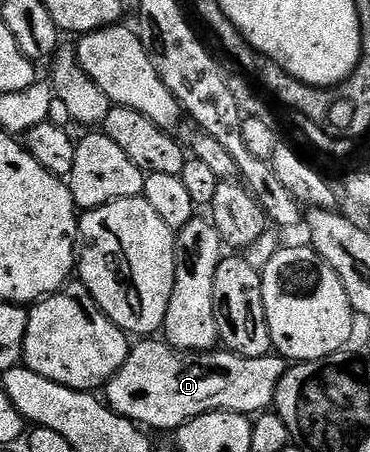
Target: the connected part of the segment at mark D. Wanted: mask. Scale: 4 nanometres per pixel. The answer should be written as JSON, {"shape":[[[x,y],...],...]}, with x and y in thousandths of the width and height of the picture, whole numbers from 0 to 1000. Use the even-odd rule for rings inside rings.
{"shape":[[[400,746],[354,770],[319,825],[286,852],[286,889],[305,909],[381,947],[473,956],[524,923],[570,909],[619,909],[689,923],[722,912],[743,894],[751,843],[778,823],[784,803],[762,785],[727,781],[708,790],[654,790],[614,772],[578,777],[481,777],[422,746]]]}

